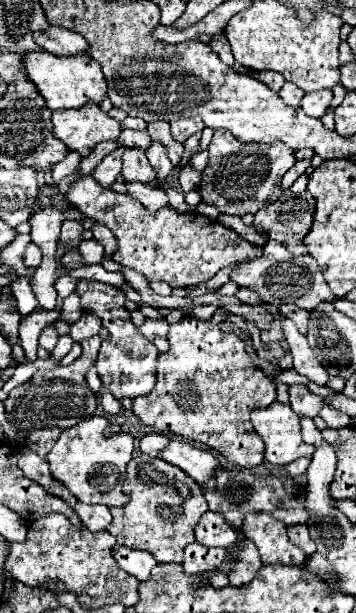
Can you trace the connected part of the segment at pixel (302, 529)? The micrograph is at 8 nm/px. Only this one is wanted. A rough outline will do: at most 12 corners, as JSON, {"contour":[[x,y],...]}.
{"contour":[[306,525],[288,527],[288,537],[306,555],[316,551]]}

